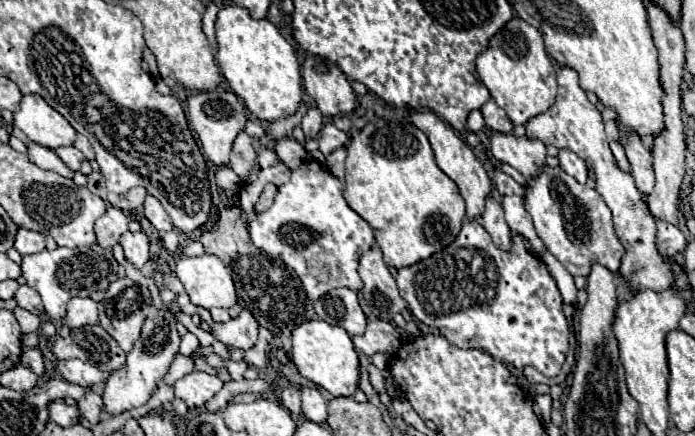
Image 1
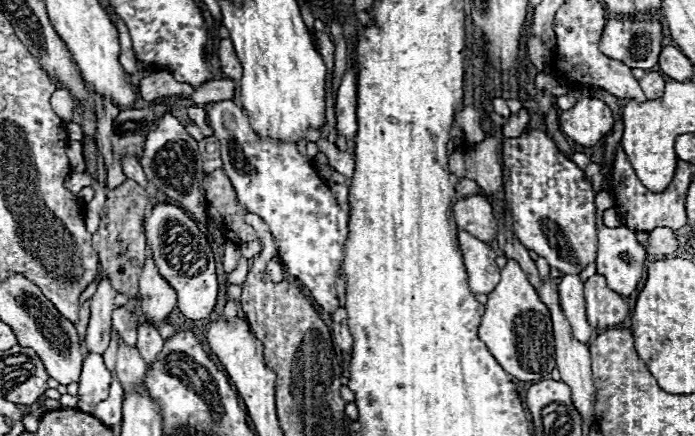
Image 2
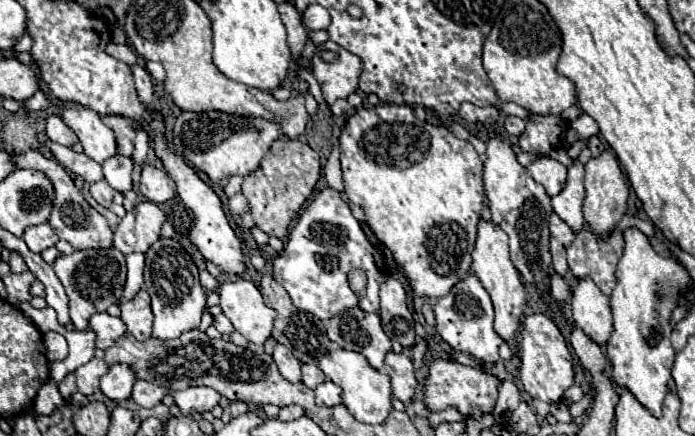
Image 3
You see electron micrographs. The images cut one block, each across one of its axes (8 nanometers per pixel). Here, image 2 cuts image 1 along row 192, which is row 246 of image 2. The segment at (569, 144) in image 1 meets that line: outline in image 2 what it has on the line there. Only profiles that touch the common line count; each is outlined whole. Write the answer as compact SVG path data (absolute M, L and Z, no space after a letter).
M626 226L600 228L598 240L598 274L608 280L610 290L620 296L630 296L642 278L646 250L636 242L634 230Z

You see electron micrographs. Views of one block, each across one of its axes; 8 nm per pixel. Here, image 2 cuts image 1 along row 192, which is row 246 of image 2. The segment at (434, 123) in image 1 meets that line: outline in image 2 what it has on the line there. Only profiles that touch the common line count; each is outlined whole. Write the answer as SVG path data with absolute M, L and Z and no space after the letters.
M464 230L458 232L458 242L464 254L470 290L474 294L490 294L500 282L500 268L494 250Z

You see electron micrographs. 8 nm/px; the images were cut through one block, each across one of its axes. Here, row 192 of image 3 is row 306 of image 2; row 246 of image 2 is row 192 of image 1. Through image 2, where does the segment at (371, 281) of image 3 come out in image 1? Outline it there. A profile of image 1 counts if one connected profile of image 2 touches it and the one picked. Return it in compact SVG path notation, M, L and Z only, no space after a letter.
M302 162L302 166L292 172L290 180L278 188L274 204L248 222L254 246L264 250L270 258L284 260L302 280L310 300L318 300L340 286L350 290L362 288L358 260L372 248L374 232L368 222L346 204L342 188L344 184L320 162Z

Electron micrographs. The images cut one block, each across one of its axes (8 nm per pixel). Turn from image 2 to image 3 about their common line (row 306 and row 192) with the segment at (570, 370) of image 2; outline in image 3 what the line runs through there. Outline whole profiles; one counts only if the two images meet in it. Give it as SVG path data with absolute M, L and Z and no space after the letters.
M540 158L526 168L528 168L530 176L536 182L540 182L550 196L556 196L562 192L564 184L566 184L566 172L568 172L564 164L552 160L552 158Z

